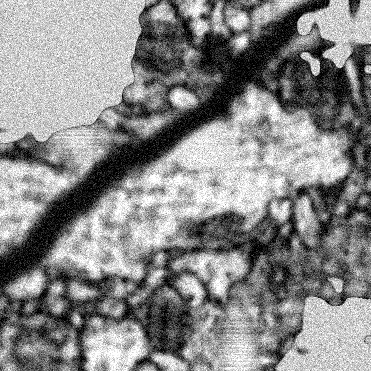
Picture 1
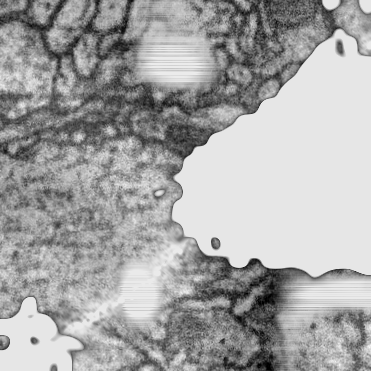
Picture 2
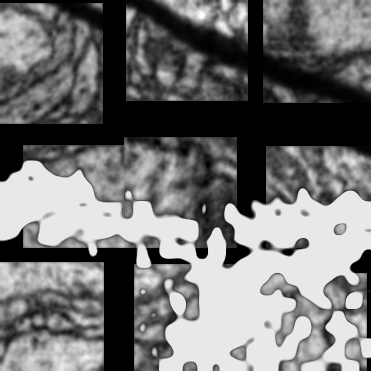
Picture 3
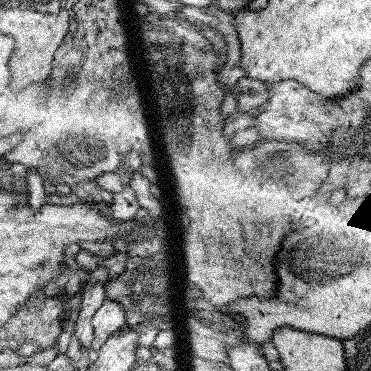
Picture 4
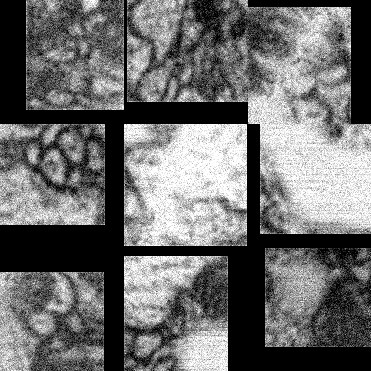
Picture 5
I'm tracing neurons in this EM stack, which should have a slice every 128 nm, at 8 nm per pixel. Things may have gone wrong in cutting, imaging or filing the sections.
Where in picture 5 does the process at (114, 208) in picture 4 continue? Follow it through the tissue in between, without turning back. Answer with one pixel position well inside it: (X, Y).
(55, 166)

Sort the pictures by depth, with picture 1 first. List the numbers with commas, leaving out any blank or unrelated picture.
1, 2, 3, 5, 4

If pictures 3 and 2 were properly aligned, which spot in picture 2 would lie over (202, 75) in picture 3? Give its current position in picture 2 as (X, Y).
(178, 137)

